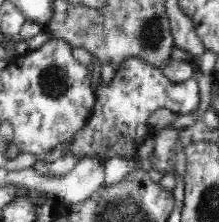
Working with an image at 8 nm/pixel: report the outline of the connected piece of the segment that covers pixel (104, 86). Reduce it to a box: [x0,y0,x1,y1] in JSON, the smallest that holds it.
[68,59,199,163]

